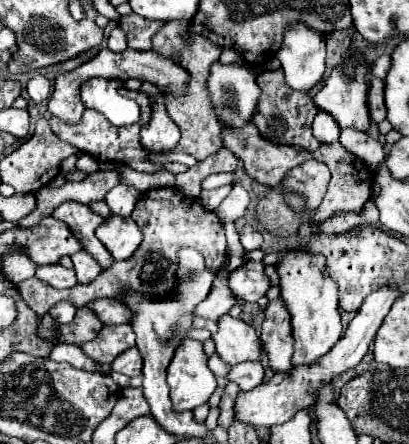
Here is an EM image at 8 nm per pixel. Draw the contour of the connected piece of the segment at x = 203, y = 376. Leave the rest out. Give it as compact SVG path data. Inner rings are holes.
M181 341L167 367L167 383L171 387L175 411L191 411L209 401L217 381L207 367L207 355L201 341Z

